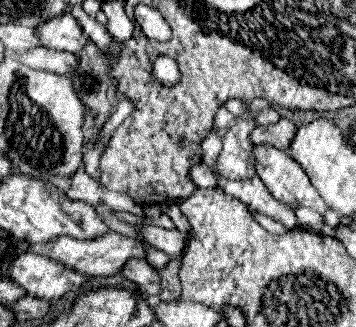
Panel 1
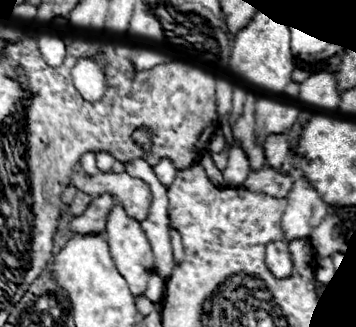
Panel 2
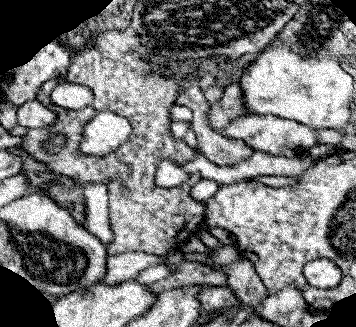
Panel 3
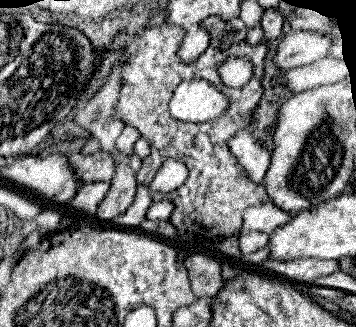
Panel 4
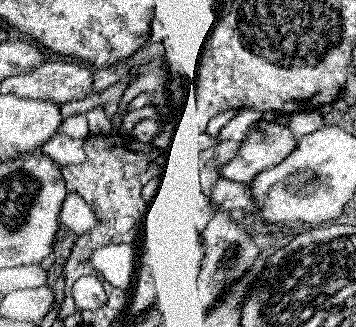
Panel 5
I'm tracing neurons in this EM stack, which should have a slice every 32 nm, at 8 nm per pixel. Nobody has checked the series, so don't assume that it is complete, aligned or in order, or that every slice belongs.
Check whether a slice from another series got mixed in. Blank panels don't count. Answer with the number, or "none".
none

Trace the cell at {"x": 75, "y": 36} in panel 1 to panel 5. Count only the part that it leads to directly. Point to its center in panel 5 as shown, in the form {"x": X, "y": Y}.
{"x": 31, "y": 304}

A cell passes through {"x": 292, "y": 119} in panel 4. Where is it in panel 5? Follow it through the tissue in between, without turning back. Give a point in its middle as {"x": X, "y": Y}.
{"x": 15, "y": 215}

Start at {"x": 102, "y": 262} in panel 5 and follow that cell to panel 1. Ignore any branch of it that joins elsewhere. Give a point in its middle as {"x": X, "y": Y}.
{"x": 162, "y": 67}

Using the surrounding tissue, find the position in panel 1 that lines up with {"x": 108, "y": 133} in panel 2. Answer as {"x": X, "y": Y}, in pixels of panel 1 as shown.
{"x": 195, "y": 110}

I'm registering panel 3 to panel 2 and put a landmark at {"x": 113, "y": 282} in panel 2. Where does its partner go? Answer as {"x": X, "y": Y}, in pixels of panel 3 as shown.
{"x": 303, "y": 111}

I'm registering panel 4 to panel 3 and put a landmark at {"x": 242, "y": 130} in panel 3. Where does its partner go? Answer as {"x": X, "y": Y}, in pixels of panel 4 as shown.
{"x": 90, "y": 197}

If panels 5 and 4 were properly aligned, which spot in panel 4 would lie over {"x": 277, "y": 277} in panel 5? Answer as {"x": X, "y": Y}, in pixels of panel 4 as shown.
{"x": 61, "y": 89}

